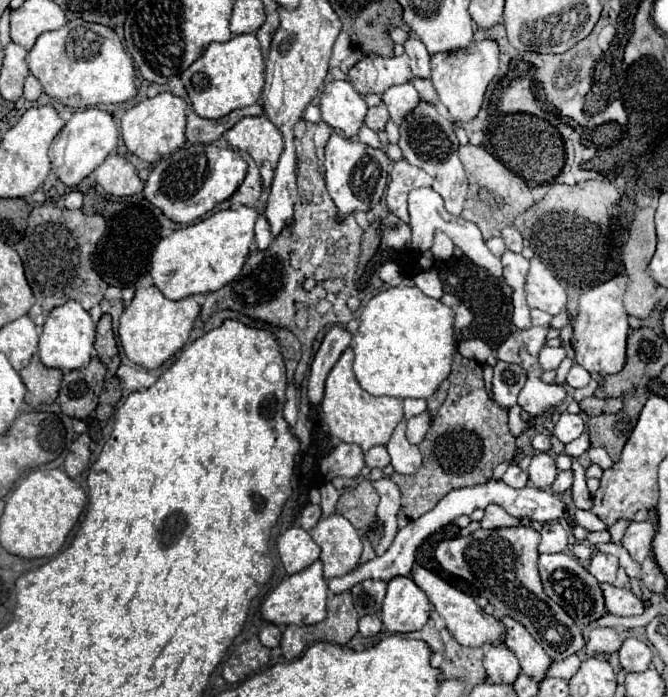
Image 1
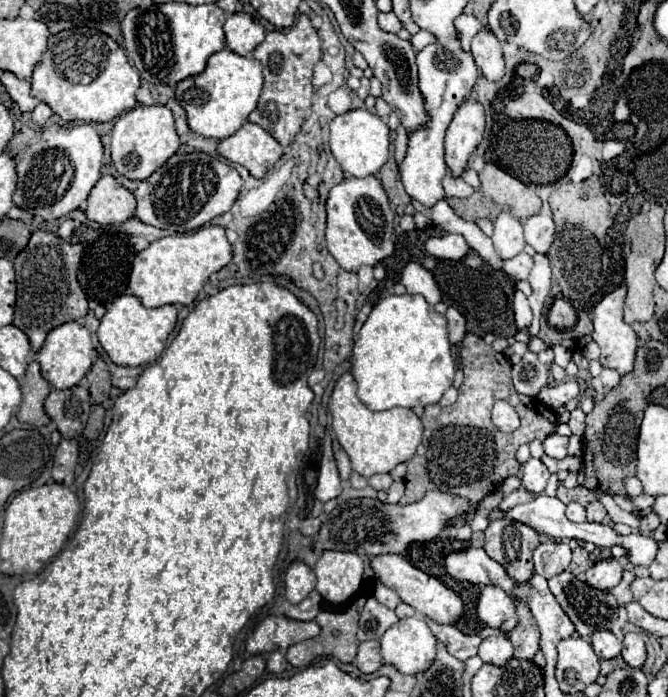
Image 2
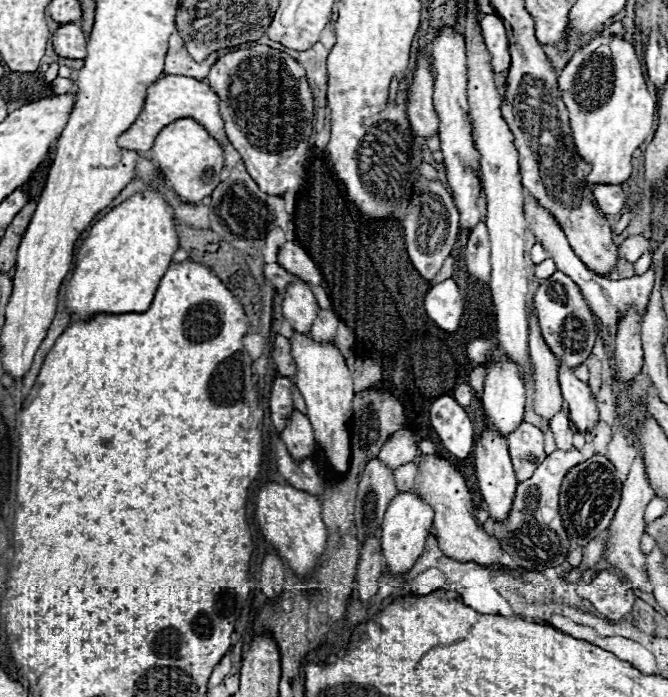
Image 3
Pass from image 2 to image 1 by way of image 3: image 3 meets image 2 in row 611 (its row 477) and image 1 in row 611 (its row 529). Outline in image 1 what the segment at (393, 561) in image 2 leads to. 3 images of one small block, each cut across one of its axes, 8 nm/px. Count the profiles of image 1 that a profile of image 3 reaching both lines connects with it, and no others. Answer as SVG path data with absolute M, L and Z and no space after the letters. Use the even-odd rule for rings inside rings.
M422 566L412 570L410 576L418 588L422 588L428 596L428 600L432 602L434 610L444 618L448 632L462 644L462 646L484 646L484 644L502 644L504 640L504 626L502 622L498 622L494 616L488 616L472 596L456 590L454 586L450 586L448 582L444 582L440 576L436 576L434 572L424 570Z

